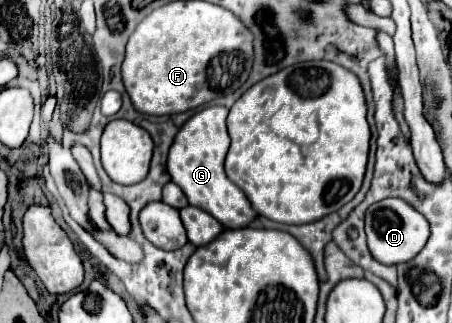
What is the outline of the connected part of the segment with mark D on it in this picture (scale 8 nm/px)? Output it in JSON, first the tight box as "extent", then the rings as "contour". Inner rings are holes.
{"extent":[365,199,431,265],"contour":[[[383,199],[371,205],[365,213],[365,231],[371,255],[383,265],[399,265],[411,261],[425,247],[431,235],[429,221],[403,199]]]}

